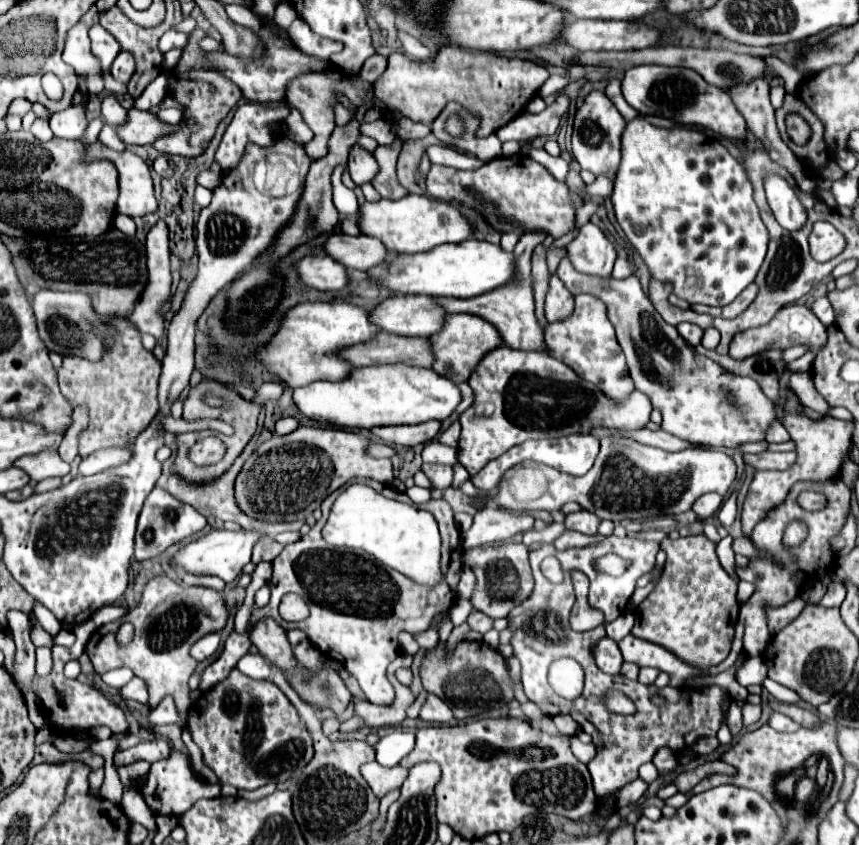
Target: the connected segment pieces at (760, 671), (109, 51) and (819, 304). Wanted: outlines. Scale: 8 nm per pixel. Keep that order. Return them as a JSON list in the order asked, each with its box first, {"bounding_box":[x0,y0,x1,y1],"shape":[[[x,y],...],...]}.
[{"bounding_box":[737,656,767,686],"shape":[[[747,656],[747,660],[743,662],[743,666],[737,672],[737,680],[741,686],[749,686],[749,684],[763,684],[763,680],[767,678],[767,666],[761,658],[753,658]]]},{"bounding_box":[89,24,121,72],"shape":[[[95,24],[95,26],[89,30],[89,38],[91,38],[91,50],[93,50],[93,54],[101,60],[103,70],[109,72],[111,62],[113,62],[115,56],[121,52],[119,42],[117,42],[107,30],[103,30],[103,26],[99,26],[99,24]]]},{"bounding_box":[811,298,835,326],"shape":[[[817,298],[817,300],[811,304],[811,312],[813,312],[825,326],[829,326],[829,324],[835,322],[835,314],[833,314],[833,308],[831,308],[831,304],[829,304],[827,298]]]}]

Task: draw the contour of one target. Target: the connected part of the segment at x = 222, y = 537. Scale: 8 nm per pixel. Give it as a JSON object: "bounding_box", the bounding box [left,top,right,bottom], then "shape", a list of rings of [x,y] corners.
{"bounding_box":[169,530,261,582],"shape":[[[211,530],[205,536],[189,542],[187,546],[183,546],[171,560],[169,564],[175,568],[181,568],[183,572],[189,574],[199,574],[199,576],[219,576],[225,582],[233,582],[239,574],[241,568],[251,562],[251,548],[253,544],[261,538],[259,532],[249,532],[249,530],[241,530],[241,532],[229,532],[229,530]]]}

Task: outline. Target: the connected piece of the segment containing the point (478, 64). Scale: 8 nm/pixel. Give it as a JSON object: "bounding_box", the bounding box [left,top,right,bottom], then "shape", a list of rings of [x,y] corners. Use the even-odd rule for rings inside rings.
{"bounding_box":[373,46,549,138],"shape":[[[445,46],[431,62],[406,62],[405,57],[391,54],[385,74],[373,84],[373,90],[389,110],[399,110],[413,122],[427,126],[433,124],[447,102],[459,102],[479,118],[477,138],[485,138],[523,114],[527,102],[547,78],[549,72],[533,60],[499,58],[487,52],[465,52],[455,46]]]}

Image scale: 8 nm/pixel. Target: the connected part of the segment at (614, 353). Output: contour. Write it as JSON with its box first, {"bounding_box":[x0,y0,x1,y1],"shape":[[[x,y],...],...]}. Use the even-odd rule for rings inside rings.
{"bounding_box":[545,294,633,402],"shape":[[[593,294],[575,296],[573,314],[565,320],[559,320],[559,322],[553,322],[553,324],[545,326],[545,346],[547,346],[549,356],[559,358],[571,370],[579,372],[581,378],[587,378],[589,382],[593,382],[597,388],[603,390],[603,394],[623,402],[623,398],[627,398],[633,392],[633,382],[631,382],[631,376],[629,376],[629,370],[627,370],[627,364],[625,364],[625,354],[623,354],[623,350],[621,350],[621,346],[615,338],[615,330],[613,330],[609,318],[607,318],[607,306],[599,298],[595,298]]]}

